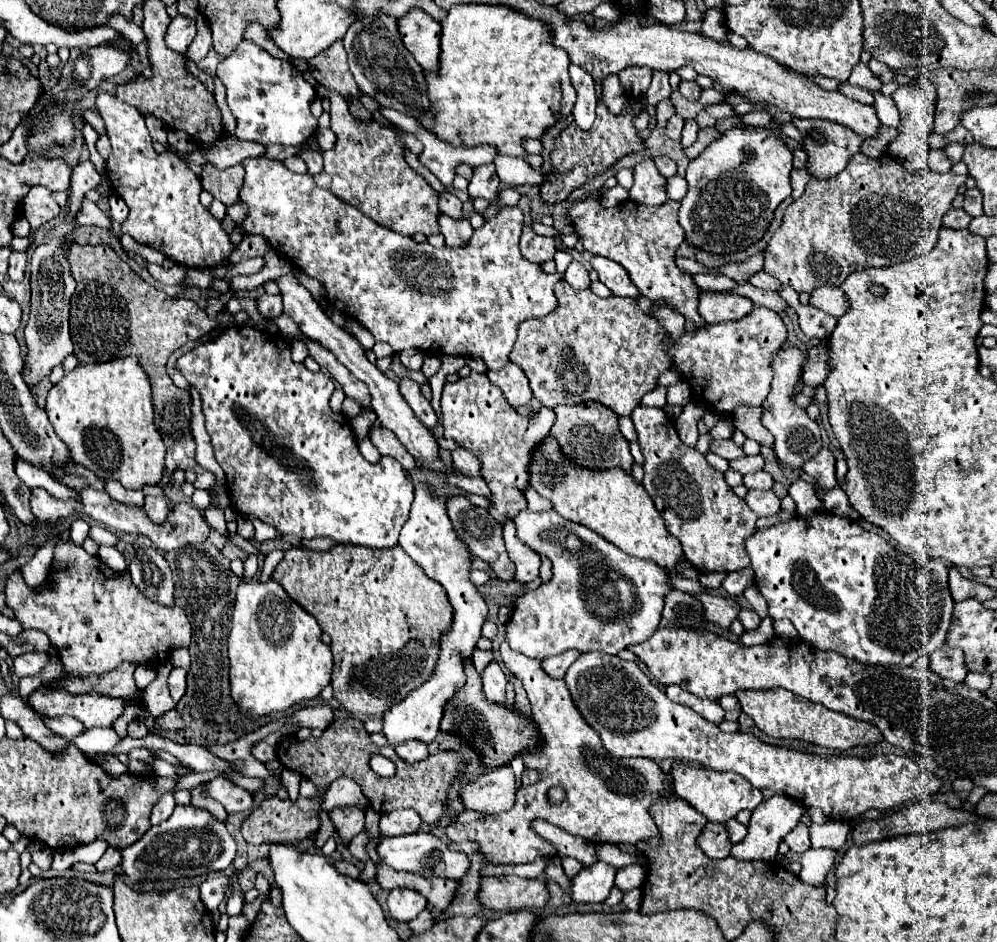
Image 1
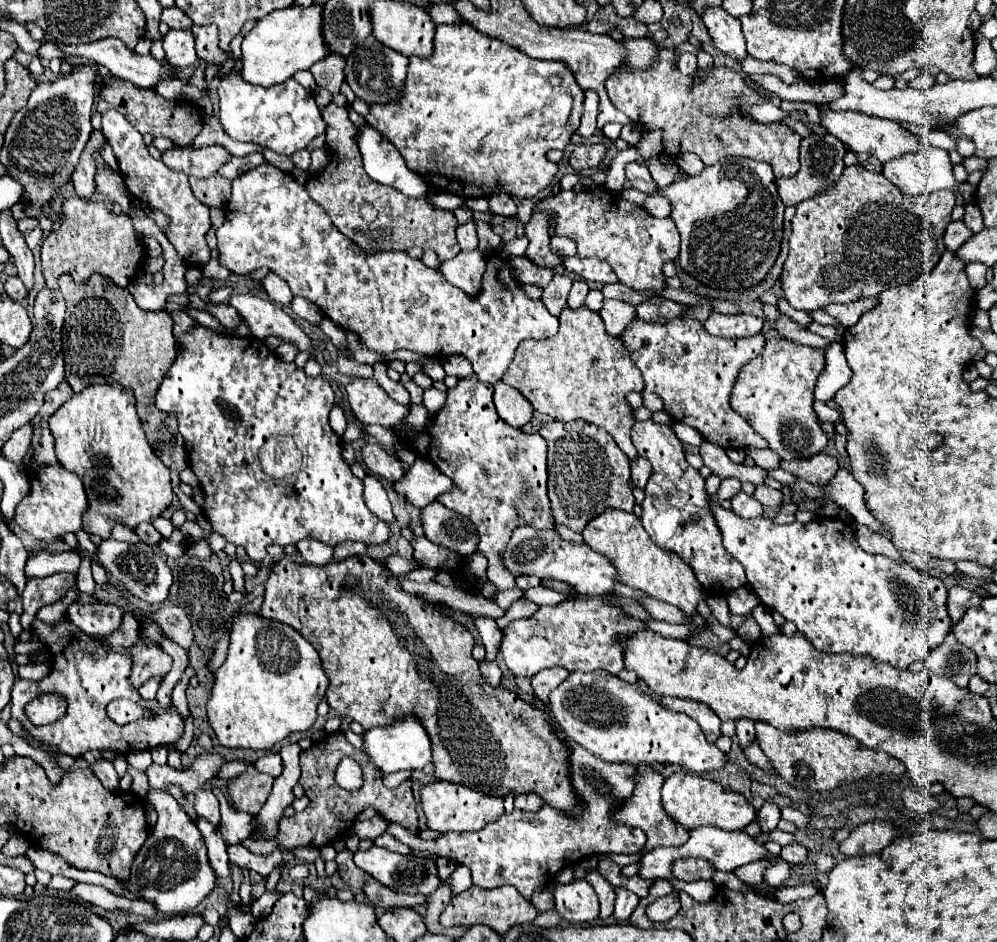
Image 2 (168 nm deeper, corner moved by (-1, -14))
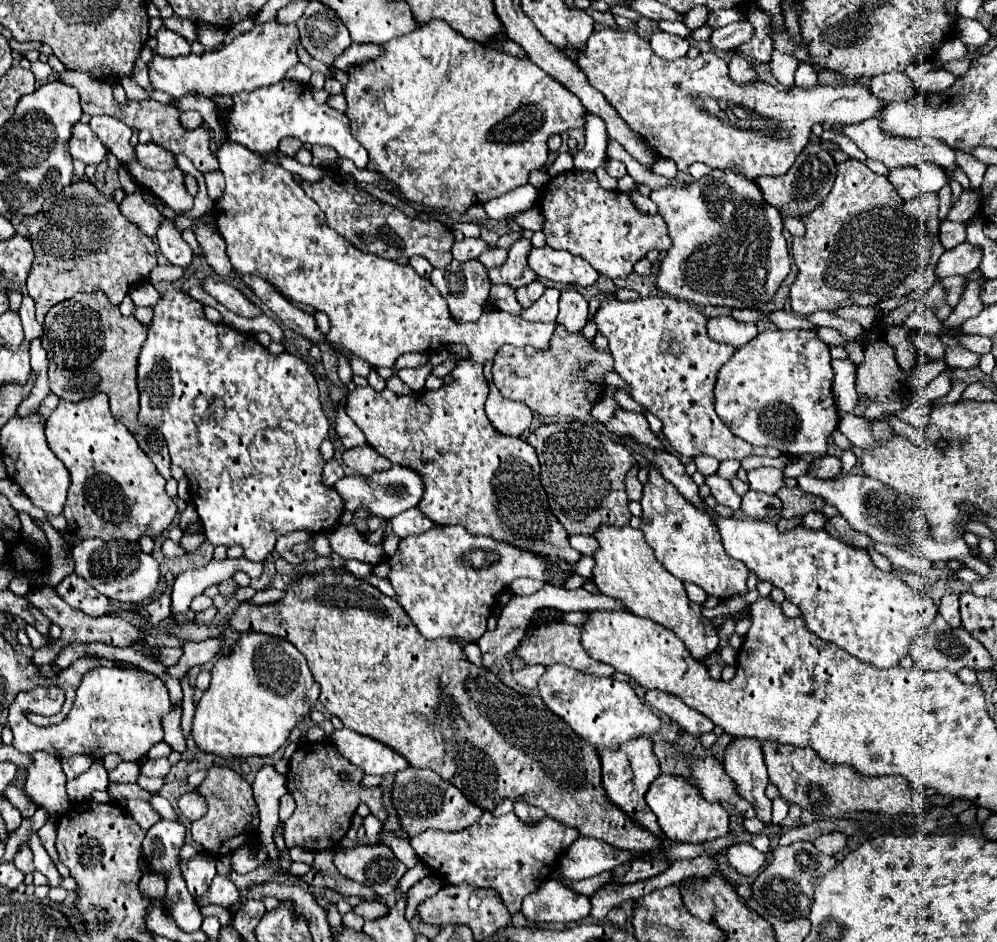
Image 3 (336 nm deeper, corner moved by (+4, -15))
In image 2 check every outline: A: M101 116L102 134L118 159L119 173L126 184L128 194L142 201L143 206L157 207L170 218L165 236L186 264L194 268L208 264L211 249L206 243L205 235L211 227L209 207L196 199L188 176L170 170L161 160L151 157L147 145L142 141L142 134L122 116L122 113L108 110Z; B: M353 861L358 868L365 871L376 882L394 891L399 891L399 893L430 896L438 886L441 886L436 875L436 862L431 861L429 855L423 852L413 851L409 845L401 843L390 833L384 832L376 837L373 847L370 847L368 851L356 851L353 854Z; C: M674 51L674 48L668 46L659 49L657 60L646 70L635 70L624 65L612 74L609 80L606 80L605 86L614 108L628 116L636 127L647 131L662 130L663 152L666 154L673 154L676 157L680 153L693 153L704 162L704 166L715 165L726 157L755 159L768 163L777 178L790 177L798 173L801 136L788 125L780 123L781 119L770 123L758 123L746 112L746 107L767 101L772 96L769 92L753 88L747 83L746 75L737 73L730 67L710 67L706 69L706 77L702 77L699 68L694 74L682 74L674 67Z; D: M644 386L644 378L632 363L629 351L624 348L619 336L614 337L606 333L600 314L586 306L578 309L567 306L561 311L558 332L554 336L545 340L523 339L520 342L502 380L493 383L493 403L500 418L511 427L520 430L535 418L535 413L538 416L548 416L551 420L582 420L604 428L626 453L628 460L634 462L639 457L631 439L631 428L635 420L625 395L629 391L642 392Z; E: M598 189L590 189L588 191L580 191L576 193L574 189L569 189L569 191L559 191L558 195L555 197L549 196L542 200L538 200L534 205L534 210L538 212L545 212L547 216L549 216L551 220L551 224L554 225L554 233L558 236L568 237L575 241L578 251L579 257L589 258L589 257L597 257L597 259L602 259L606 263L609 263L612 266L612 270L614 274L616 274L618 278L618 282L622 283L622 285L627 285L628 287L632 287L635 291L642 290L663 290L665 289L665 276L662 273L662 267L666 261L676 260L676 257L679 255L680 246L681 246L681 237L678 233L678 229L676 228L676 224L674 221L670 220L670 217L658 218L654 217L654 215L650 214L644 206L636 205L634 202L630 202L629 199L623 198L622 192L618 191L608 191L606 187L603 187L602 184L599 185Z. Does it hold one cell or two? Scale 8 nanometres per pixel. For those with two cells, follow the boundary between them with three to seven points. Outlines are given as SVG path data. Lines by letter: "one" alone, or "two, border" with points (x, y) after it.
A: one
B: two, border (374, 845), (405, 854), (413, 851)
C: one
D: two, border (501, 380), (513, 386), (529, 402), (535, 412)
E: one

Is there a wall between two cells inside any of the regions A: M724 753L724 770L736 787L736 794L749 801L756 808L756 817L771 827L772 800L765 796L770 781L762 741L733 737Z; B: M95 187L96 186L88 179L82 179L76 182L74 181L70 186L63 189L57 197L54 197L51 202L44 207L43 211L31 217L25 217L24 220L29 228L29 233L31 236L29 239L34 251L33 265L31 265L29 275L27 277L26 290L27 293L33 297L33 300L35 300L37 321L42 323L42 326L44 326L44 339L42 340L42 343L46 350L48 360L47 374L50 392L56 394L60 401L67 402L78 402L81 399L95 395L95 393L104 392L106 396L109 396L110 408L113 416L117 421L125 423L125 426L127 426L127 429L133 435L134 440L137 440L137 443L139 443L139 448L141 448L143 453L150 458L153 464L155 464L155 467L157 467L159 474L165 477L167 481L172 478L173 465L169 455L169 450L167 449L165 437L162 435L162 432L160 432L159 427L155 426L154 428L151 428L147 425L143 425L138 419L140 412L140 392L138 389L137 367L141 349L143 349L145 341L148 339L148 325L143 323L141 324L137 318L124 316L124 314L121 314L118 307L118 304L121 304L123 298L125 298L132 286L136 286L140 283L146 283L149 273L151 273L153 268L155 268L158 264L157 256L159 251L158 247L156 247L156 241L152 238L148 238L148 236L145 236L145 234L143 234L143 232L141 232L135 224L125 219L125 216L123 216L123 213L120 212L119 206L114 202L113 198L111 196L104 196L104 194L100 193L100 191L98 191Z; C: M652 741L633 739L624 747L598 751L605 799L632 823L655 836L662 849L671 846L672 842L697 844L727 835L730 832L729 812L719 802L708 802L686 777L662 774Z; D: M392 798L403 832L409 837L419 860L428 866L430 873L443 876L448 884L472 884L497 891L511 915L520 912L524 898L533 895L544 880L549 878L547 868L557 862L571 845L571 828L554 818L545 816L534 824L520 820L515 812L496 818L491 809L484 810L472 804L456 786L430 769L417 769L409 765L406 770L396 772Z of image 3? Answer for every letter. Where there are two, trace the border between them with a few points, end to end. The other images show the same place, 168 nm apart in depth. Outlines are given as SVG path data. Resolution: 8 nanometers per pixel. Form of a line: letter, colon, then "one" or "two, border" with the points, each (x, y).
A: one
B: two, border (117, 305), (100, 289), (91, 292), (78, 292), (57, 303), (46, 314), (44, 323)
C: two, border (661, 774), (648, 786), (644, 799), (656, 816), (661, 831), (672, 841)
D: two, border (485, 810), (474, 823), (463, 830), (447, 831), (430, 828), (409, 837)

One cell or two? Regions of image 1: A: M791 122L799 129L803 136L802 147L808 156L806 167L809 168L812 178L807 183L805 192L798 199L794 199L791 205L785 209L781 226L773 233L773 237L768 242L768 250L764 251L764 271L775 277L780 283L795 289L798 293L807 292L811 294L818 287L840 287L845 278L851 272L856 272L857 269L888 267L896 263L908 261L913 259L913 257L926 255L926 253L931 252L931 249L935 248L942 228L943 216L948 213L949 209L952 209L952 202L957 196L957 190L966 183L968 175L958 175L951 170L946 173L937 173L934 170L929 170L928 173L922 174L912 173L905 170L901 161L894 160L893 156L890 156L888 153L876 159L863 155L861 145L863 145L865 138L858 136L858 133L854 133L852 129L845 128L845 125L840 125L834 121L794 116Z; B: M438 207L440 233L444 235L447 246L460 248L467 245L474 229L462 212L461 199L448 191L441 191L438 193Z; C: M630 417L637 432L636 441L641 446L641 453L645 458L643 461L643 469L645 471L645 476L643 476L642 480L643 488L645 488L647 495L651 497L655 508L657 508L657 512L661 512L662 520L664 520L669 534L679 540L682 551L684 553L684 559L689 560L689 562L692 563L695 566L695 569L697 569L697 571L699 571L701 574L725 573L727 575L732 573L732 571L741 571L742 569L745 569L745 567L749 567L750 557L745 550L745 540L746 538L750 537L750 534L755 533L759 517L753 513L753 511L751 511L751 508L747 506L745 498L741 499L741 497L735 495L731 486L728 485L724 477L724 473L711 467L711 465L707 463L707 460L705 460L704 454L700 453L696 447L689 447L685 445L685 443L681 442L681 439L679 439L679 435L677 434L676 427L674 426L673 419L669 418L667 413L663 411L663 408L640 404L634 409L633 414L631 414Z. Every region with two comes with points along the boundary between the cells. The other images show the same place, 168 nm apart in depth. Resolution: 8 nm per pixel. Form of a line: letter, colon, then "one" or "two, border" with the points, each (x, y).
A: two, border (861, 153), (855, 154), (844, 168), (833, 176), (812, 178)
B: two, border (440, 212), (446, 212), (458, 219), (464, 217)
C: one

